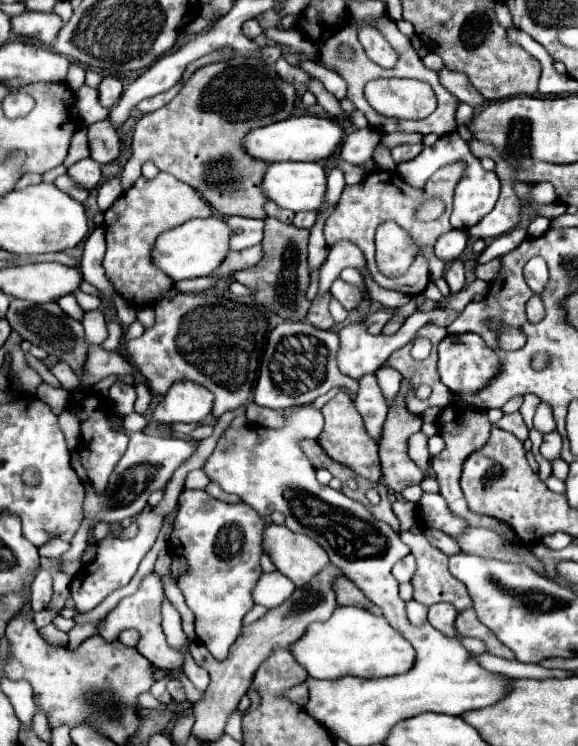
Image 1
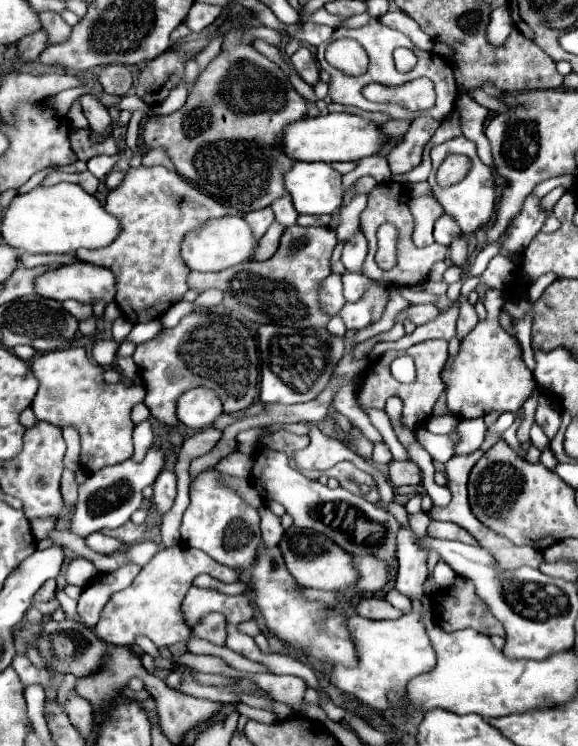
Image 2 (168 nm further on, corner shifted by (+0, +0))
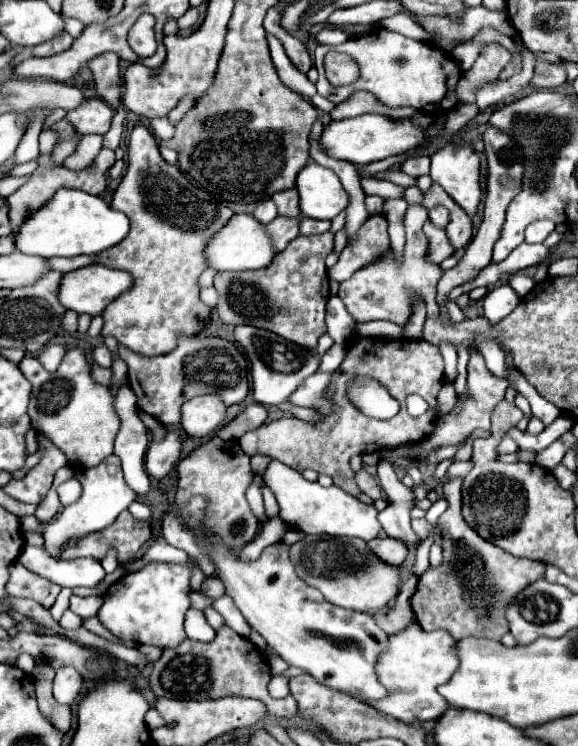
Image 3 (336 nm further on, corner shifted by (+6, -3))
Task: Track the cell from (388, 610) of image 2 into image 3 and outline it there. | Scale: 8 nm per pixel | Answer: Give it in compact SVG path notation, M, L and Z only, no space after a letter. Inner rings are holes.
M412 575L410 581L406 581L406 585L400 589L396 605L386 613L374 615L374 621L378 621L378 627L382 627L382 631L386 631L388 635L402 631L412 621L414 613L412 613L412 607L410 607L410 599L416 591L416 585L418 585L418 577Z

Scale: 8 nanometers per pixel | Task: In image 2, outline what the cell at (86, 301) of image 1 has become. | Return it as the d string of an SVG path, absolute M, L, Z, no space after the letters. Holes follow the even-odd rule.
M66 300L66 302L64 302L64 310L68 310L76 320L84 320L84 318L92 316L92 306L80 304L80 302L76 302L76 300Z

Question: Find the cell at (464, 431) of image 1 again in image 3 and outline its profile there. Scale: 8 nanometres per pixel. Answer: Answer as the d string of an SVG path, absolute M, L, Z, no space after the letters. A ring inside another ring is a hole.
M450 479L442 483L442 493L448 501L448 509L438 519L438 527L442 527L444 561L440 567L428 569L420 577L418 589L412 597L412 609L418 625L424 631L444 629L454 639L486 637L498 641L508 633L508 623L504 619L508 599L514 593L520 593L526 583L544 577L544 563L514 557L476 535L476 531L462 519L460 485L462 479Z

